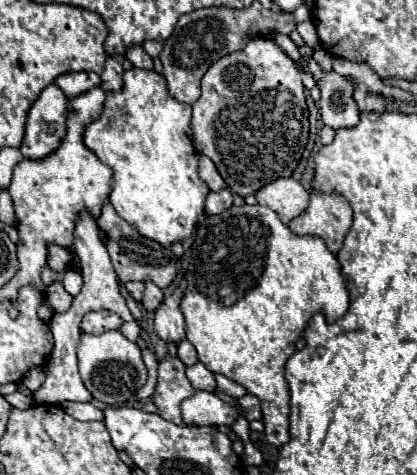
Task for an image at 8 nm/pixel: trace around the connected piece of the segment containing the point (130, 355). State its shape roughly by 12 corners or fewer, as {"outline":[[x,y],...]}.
{"outline":[[120,331],[80,335],[84,387],[120,405],[146,383],[140,347]]}

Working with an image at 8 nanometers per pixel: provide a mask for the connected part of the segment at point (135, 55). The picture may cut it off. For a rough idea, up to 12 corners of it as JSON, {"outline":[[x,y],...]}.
{"outline":[[130,47],[126,57],[134,67],[152,69],[152,57],[142,47]]}

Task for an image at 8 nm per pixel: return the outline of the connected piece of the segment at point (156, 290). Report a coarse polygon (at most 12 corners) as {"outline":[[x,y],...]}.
{"outline":[[146,281],[142,307],[148,313],[162,305],[160,287]]}

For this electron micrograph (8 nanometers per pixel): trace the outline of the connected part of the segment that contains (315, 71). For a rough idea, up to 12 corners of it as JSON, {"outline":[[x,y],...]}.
{"outline":[[306,69],[322,91],[320,115],[332,129],[358,125],[354,83],[334,71]]}

